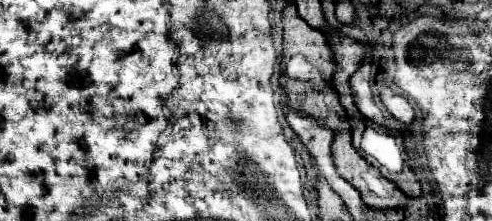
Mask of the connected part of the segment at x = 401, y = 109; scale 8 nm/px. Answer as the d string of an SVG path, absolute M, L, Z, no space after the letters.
M382 88L382 90L380 90L380 98L382 98L386 110L388 110L396 120L400 120L402 124L412 124L412 122L414 122L414 118L416 118L414 108L410 106L410 102L408 102L404 96L394 94L394 90L390 90L390 88Z

